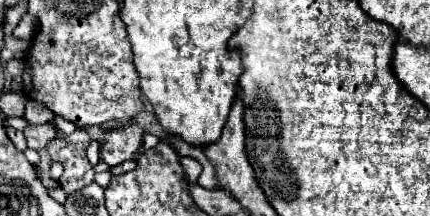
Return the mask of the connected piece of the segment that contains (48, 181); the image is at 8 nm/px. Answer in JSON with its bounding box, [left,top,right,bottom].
[36,153,60,189]

